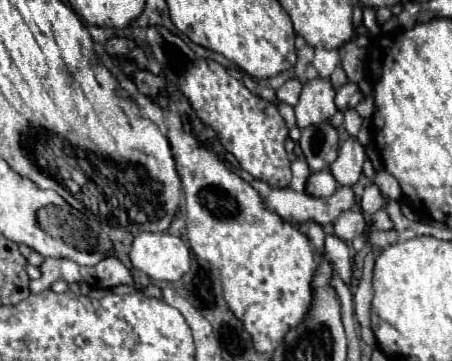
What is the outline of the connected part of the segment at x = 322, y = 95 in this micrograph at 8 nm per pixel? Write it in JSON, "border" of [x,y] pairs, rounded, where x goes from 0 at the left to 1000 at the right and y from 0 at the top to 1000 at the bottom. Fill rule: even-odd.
{"border":[[[692,216],[670,233],[670,255],[653,294],[657,349],[679,355],[688,343],[723,338],[741,310],[741,244],[728,216]]]}

